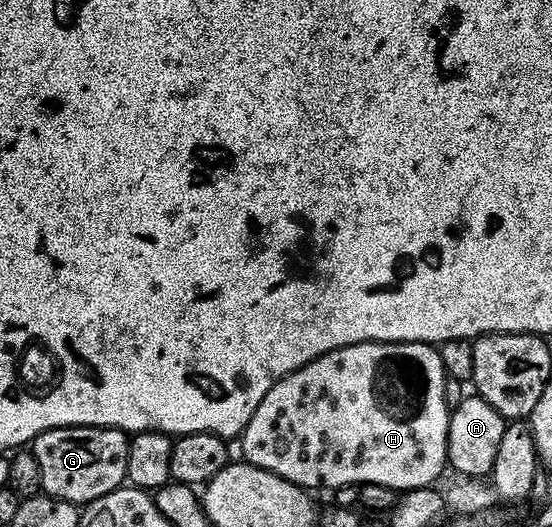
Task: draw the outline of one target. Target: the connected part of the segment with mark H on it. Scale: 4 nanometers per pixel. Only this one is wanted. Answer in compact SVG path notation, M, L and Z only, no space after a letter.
M359 342L353 346L343 346L337 350L326 352L310 364L290 372L282 380L278 380L262 396L262 404L254 408L254 416L250 416L250 424L246 424L242 435L244 441L243 461L252 466L262 468L266 472L274 472L296 486L303 486L309 492L327 490L333 492L340 486L358 485L369 482L374 485L388 486L397 492L415 492L431 487L432 482L443 470L446 470L448 460L448 419L450 411L443 399L443 384L445 380L439 349L426 342Z

